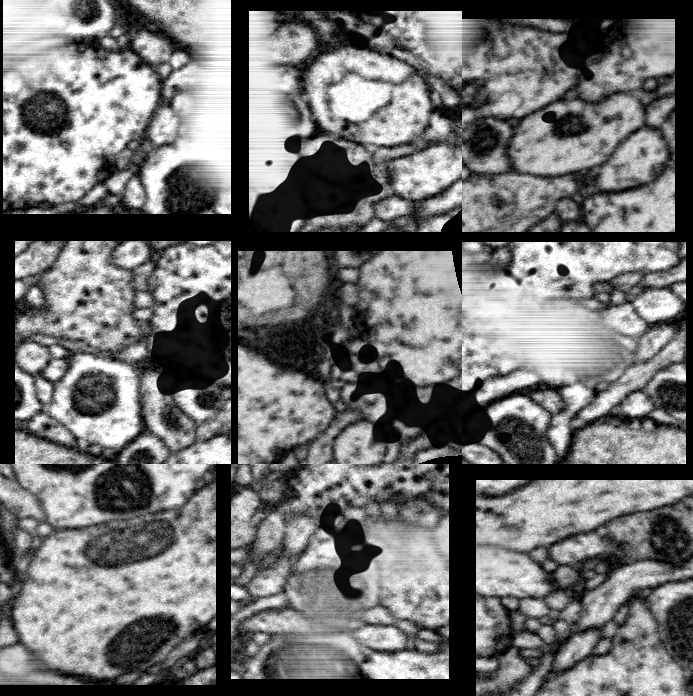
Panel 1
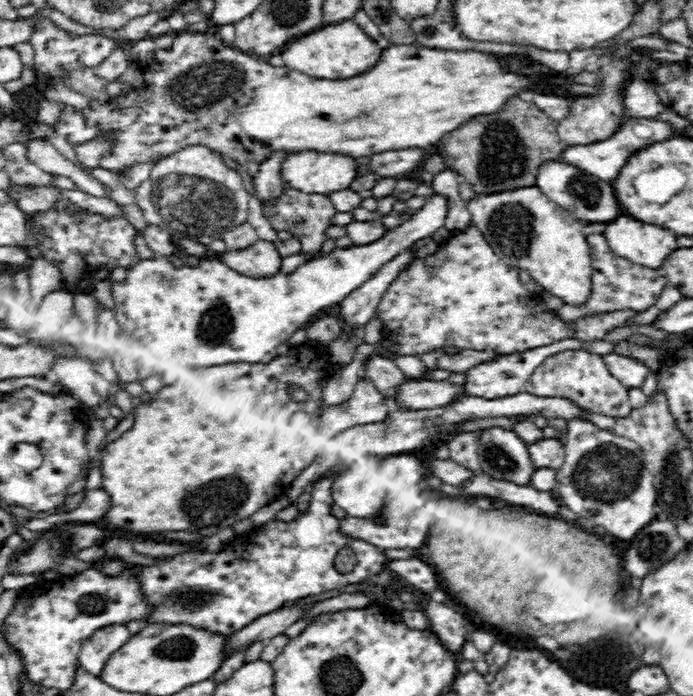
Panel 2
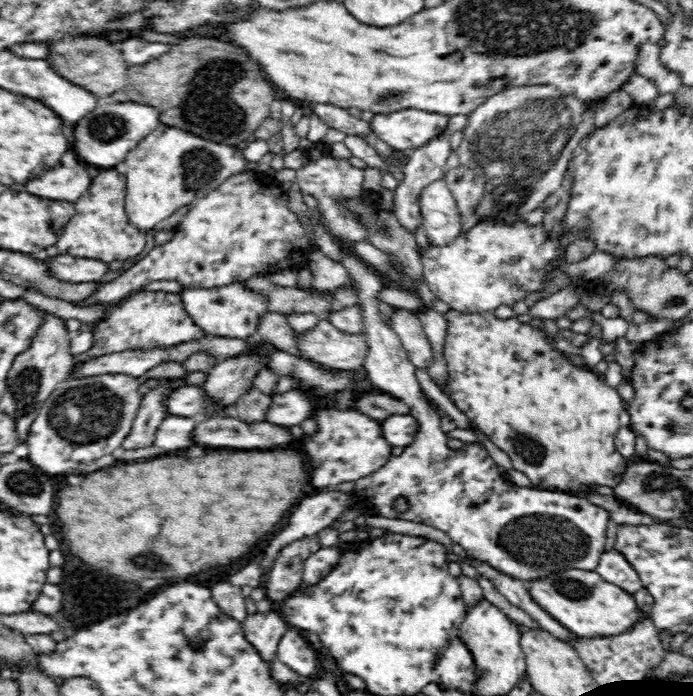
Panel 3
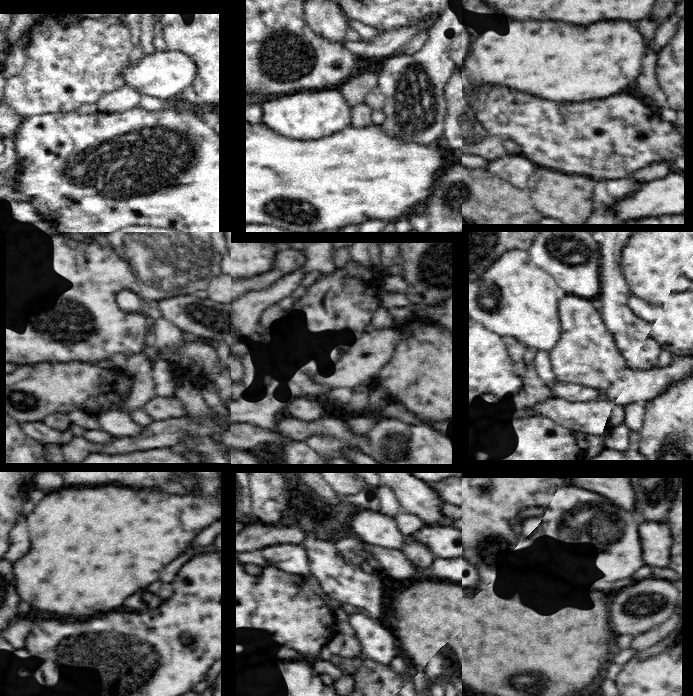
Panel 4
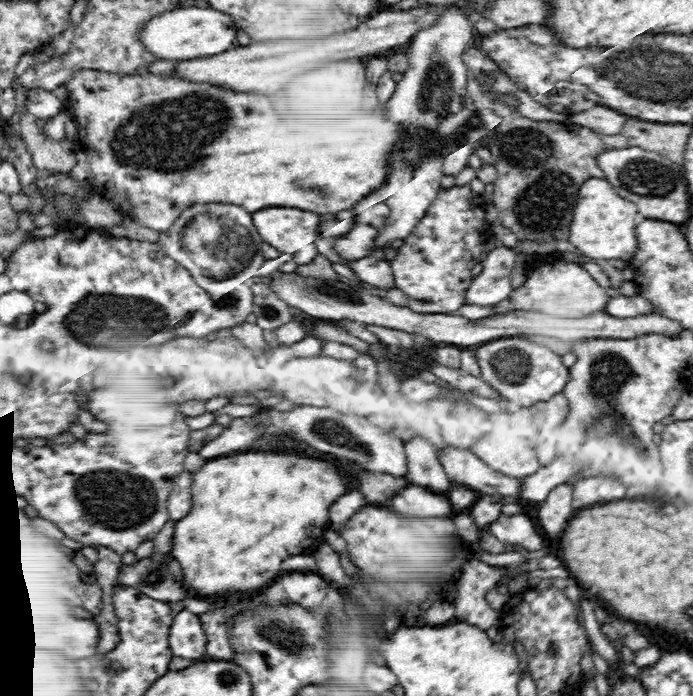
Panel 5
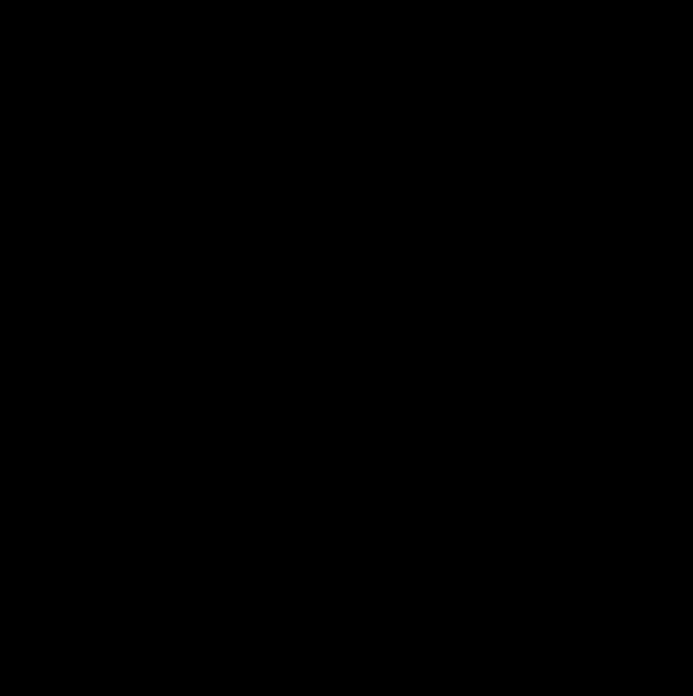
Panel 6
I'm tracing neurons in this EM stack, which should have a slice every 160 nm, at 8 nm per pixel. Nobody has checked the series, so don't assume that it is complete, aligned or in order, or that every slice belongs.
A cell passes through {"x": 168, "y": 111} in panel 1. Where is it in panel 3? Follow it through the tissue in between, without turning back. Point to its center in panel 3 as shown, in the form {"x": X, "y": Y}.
{"x": 295, "y": 652}

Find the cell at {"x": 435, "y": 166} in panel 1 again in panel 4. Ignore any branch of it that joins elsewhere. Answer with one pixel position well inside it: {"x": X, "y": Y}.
{"x": 691, "y": 326}

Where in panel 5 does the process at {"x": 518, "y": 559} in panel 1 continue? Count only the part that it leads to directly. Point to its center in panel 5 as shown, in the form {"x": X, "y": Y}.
{"x": 292, "y": 233}

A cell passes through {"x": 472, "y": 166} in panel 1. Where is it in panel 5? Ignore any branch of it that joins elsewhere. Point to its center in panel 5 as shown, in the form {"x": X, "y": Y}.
{"x": 187, "y": 636}

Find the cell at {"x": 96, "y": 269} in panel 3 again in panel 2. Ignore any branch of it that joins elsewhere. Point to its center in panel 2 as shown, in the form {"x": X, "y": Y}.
{"x": 688, "y": 315}

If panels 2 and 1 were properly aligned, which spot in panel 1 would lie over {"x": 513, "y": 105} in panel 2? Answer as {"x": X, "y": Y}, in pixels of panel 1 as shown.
{"x": 671, "y": 501}

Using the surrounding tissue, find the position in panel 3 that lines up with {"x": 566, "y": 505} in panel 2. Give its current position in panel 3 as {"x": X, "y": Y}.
{"x": 131, "y": 445}

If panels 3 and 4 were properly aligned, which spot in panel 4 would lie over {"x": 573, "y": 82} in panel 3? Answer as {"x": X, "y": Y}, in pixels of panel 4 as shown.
{"x": 105, "y": 224}

